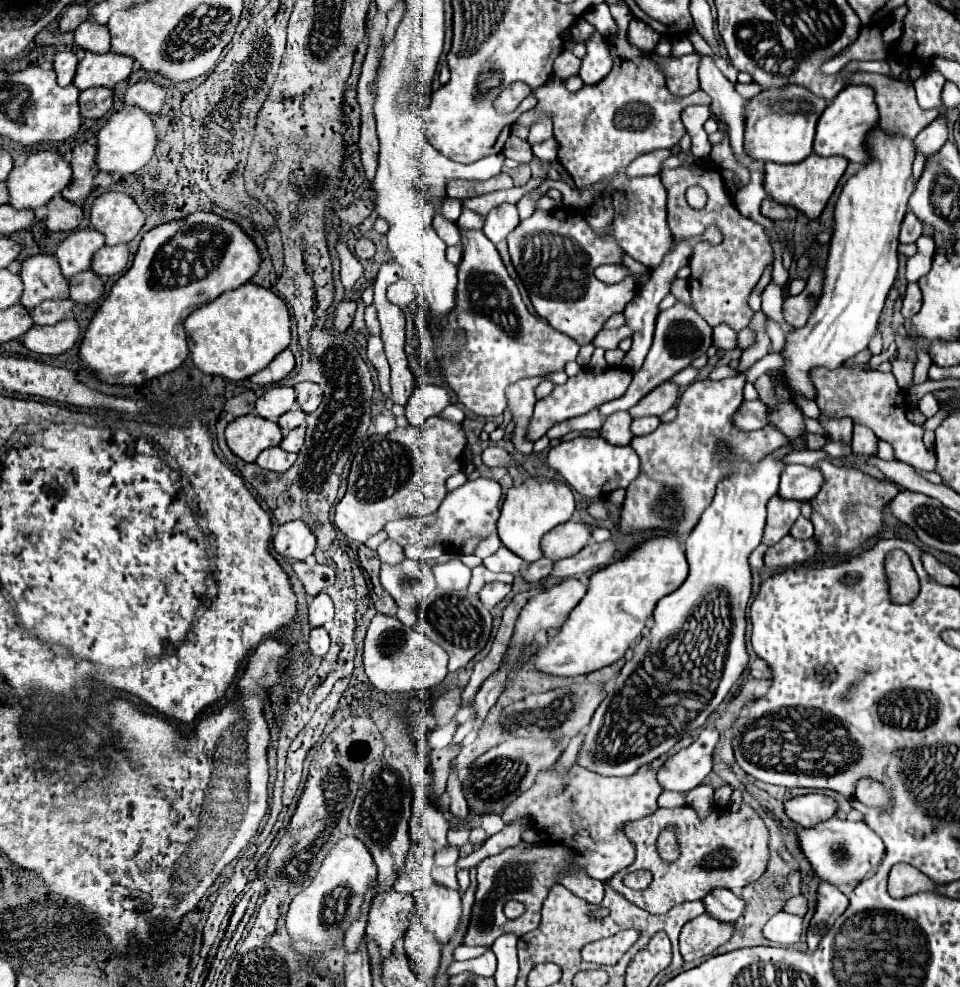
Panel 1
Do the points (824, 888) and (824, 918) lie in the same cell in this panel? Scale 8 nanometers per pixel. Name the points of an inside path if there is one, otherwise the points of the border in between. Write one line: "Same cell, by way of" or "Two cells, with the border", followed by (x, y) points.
Same cell, by way of (831, 901)

